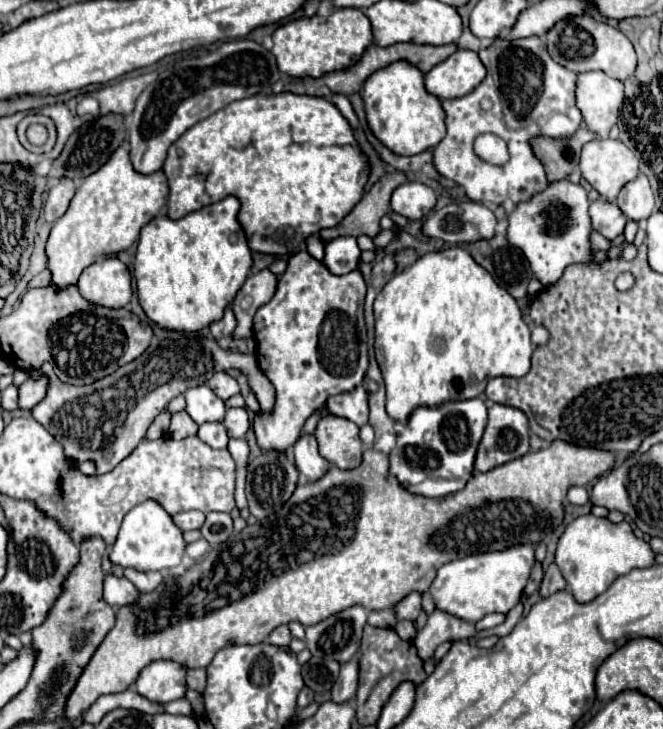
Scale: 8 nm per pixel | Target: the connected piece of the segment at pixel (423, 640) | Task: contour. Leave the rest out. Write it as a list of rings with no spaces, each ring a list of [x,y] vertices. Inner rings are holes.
[[[436,608],[430,616],[424,628],[418,630],[414,644],[418,648],[418,656],[422,656],[422,660],[428,660],[434,650],[448,640],[466,640],[466,638],[474,638],[476,636],[476,628],[474,624],[460,620],[440,608]]]

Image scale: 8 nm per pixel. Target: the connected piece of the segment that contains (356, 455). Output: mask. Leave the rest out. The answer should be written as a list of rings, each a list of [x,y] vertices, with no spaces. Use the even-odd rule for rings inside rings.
[[[322,416],[314,436],[320,446],[320,454],[340,470],[356,468],[362,462],[364,444],[358,436],[358,426],[340,416]]]

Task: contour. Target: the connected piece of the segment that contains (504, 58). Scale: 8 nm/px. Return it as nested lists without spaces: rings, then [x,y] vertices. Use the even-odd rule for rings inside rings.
[[[528,36],[518,40],[496,38],[488,48],[478,52],[486,70],[490,70],[487,72],[488,78],[484,78],[466,96],[442,100],[448,134],[432,150],[434,166],[444,178],[460,184],[472,200],[486,206],[498,206],[506,200],[518,204],[518,200],[526,200],[526,196],[542,192],[548,180],[540,160],[532,151],[530,138],[570,138],[582,122],[582,114],[576,106],[576,74],[550,58],[542,38],[544,36]],[[486,132],[506,140],[510,155],[508,164],[480,164],[480,156],[474,152],[474,138]]]

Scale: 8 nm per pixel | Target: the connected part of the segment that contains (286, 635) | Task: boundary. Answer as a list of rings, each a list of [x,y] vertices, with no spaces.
[[[286,624],[274,628],[274,632],[272,632],[270,638],[268,638],[270,644],[274,644],[274,646],[282,646],[282,648],[288,648],[290,640],[292,640],[292,636],[290,636],[290,630],[288,630]]]

